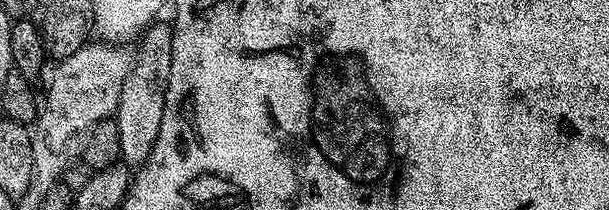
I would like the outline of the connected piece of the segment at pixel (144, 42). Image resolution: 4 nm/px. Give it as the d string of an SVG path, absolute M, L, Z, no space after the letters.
M154 21L140 36L135 62L125 79L119 97L116 120L119 129L120 162L130 169L136 169L149 160L151 149L159 137L163 125L167 85L171 77L171 49L173 48L173 28L168 22Z

